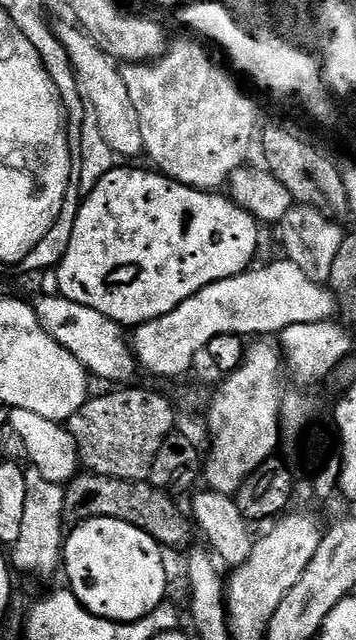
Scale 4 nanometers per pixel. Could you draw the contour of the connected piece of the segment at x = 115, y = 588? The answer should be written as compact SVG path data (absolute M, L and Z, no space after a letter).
M89 519L88 521L80 521L74 526L75 529L66 534L63 542L63 564L62 568L67 569L67 581L72 593L74 593L77 600L83 604L84 609L88 609L93 615L98 617L104 617L110 621L140 621L143 617L149 616L149 614L155 610L161 604L164 604L165 598L163 597L167 593L167 569L163 566L163 553L159 542L153 540L153 538L141 531L137 527L133 527L133 523L125 523L121 519Z

